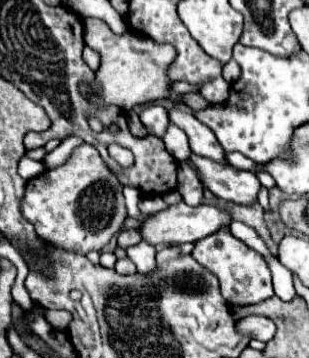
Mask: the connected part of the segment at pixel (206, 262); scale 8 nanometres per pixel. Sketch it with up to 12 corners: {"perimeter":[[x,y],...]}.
{"perimeter":[[229,228],[195,244],[191,256],[219,278],[235,306],[273,296],[261,254]]}

